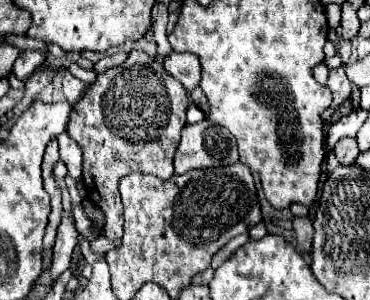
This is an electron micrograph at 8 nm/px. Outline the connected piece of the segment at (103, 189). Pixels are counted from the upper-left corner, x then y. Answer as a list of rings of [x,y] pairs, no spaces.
[[[133,50],[129,60],[121,66],[109,68],[99,74],[97,80],[87,88],[87,94],[73,106],[67,134],[79,144],[83,152],[83,182],[93,204],[97,204],[105,214],[105,236],[119,240],[123,236],[123,204],[119,196],[119,180],[129,172],[147,172],[159,178],[173,176],[173,154],[181,140],[181,130],[185,126],[185,112],[189,106],[189,96],[185,88],[175,80],[157,58],[145,52]]]

